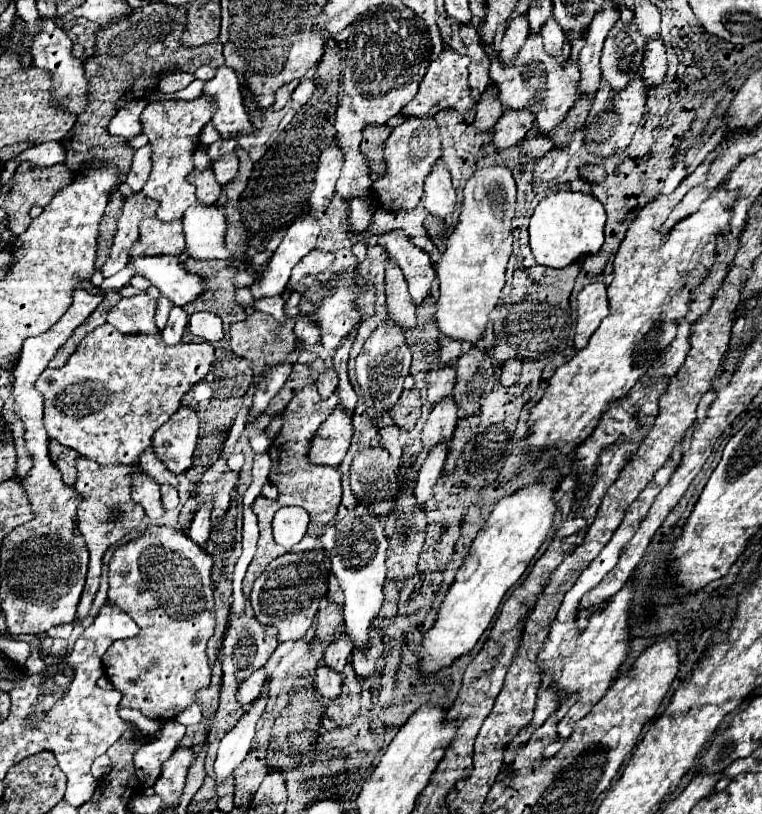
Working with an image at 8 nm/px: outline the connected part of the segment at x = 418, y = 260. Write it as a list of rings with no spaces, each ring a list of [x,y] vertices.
[[[405,231],[383,233],[379,245],[385,247],[389,257],[401,267],[409,285],[409,293],[413,301],[419,305],[431,291],[431,283],[435,279],[435,267],[429,255],[415,247],[405,235]]]

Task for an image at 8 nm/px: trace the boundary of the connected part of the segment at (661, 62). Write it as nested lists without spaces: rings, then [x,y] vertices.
[[[655,35],[647,39],[645,57],[643,57],[643,77],[649,87],[657,87],[663,83],[667,73],[667,53],[663,45],[663,37]]]

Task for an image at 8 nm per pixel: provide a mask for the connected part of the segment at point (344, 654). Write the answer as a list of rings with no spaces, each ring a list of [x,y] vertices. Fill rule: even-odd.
[[[339,637],[337,641],[329,643],[329,647],[325,647],[325,663],[327,667],[335,669],[335,671],[343,671],[343,667],[349,661],[349,655],[353,651],[353,643],[349,643],[349,639]]]

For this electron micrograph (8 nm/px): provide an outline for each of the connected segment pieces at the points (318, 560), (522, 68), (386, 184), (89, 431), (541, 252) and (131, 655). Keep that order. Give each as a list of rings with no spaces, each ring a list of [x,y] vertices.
[[[313,549],[305,553],[285,553],[273,559],[261,577],[255,581],[251,591],[251,607],[255,617],[263,625],[273,625],[279,629],[279,641],[297,641],[305,637],[319,609],[321,599],[327,593],[329,569],[325,567],[325,551]]]
[[[529,35],[523,43],[521,51],[513,59],[513,63],[503,63],[493,47],[485,47],[485,53],[491,59],[491,79],[499,89],[501,103],[511,109],[529,109],[535,113],[537,129],[547,135],[553,127],[557,127],[567,111],[577,101],[577,79],[579,73],[579,49],[585,45],[585,35],[567,35],[565,47],[559,57],[553,57],[545,51],[541,35]]]
[[[405,119],[399,127],[393,129],[391,137],[385,143],[385,163],[387,175],[377,177],[373,183],[373,201],[379,209],[399,211],[413,209],[423,195],[423,181],[429,175],[431,165],[441,157],[441,137],[439,125],[431,119]]]
[[[105,323],[87,335],[77,351],[69,357],[61,369],[45,369],[37,379],[37,391],[45,399],[45,429],[51,439],[75,449],[79,455],[97,461],[99,465],[129,463],[137,473],[133,475],[131,497],[141,503],[145,515],[157,521],[165,509],[161,507],[159,485],[139,469],[139,455],[151,443],[153,431],[157,431],[179,407],[183,395],[205,375],[215,361],[215,349],[211,343],[177,343],[167,345],[161,335],[125,335],[113,325]]]
[[[553,191],[535,207],[531,217],[529,235],[531,249],[537,263],[545,267],[567,267],[583,255],[593,255],[603,245],[603,227],[605,227],[605,209],[595,195],[573,193],[573,191]]]
[[[149,525],[135,539],[115,549],[109,565],[109,601],[119,605],[139,625],[139,635],[115,641],[103,657],[109,681],[123,693],[121,707],[139,709],[145,717],[155,721],[173,719],[185,707],[195,703],[199,689],[209,685],[211,667],[205,649],[215,631],[211,571],[211,555],[183,531],[167,525]]]

